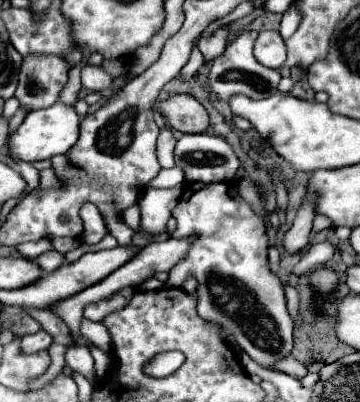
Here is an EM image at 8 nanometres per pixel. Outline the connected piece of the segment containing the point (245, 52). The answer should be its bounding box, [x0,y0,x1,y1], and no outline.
[208,31,280,101]

